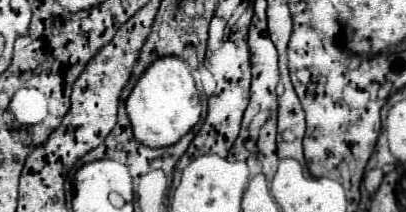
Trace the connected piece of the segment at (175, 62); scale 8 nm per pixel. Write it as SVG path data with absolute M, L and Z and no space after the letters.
M161 56L153 60L143 76L137 80L125 102L127 116L131 120L133 136L151 148L163 148L175 144L185 136L201 116L201 104L191 68L177 56Z

